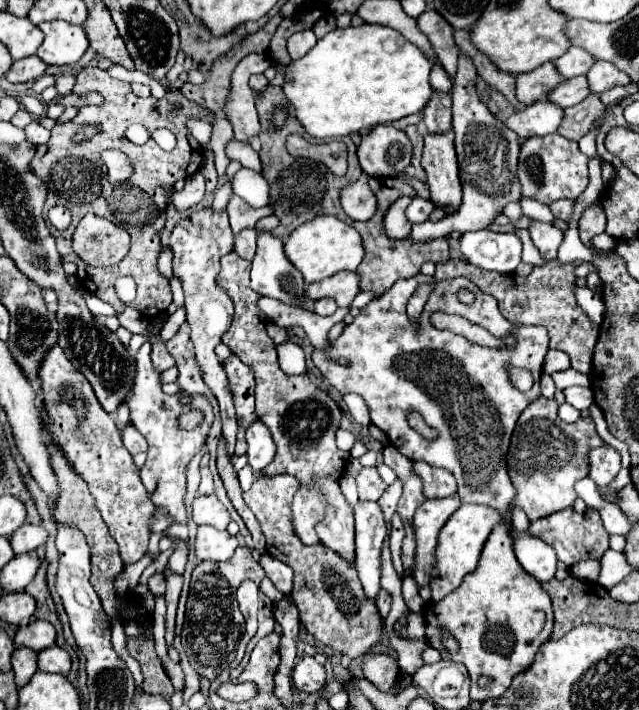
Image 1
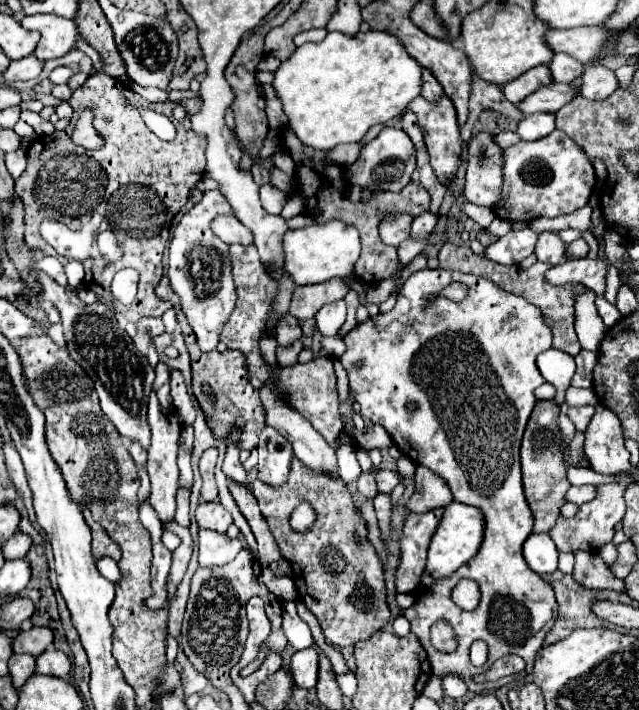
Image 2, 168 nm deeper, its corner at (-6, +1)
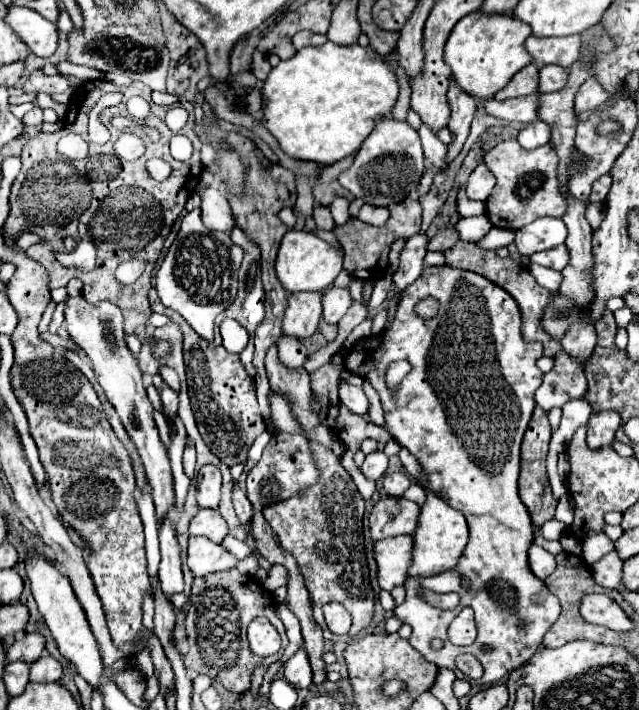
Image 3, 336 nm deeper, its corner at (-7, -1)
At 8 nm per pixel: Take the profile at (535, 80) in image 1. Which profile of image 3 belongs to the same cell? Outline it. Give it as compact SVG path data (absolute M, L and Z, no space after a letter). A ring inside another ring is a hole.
M527 64L523 70L519 70L511 82L499 90L495 94L497 100L507 100L507 98L517 98L517 96L527 96L527 94L535 94L539 86L539 68L537 64Z

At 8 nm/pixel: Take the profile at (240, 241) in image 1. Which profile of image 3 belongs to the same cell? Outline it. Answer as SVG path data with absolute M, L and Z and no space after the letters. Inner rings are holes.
M205 188L205 192L201 194L201 214L203 214L203 224L209 230L221 230L229 234L235 224L227 198L215 188Z

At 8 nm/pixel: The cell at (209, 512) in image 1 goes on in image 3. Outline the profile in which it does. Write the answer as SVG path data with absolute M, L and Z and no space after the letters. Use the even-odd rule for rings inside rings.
M201 508L189 524L189 534L191 536L205 536L211 542L221 544L221 540L227 536L227 524L217 510Z

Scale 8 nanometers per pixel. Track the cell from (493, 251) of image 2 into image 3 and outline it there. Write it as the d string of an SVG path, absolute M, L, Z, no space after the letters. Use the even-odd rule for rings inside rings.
M537 218L515 234L515 246L523 256L565 244L565 224L561 218Z

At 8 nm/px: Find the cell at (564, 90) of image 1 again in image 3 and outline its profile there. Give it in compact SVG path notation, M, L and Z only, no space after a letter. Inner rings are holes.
M529 94L523 98L511 98L503 102L497 102L495 98L491 98L483 102L483 108L489 116L509 120L509 122L531 124L533 120L537 120L537 96L535 94Z

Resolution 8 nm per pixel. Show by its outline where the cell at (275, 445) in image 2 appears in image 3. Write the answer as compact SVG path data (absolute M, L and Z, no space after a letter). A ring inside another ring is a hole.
M275 434L265 446L261 460L249 470L245 480L245 492L253 510L261 510L263 506L271 506L275 502L283 502L287 498L293 498L295 494L301 494L317 480L319 468L309 448L309 442L297 434Z

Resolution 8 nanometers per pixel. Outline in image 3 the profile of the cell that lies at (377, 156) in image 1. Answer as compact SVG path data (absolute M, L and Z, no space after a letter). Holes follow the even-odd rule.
M387 116L375 122L375 130L357 150L351 168L347 168L339 176L339 182L343 188L347 188L355 198L361 198L365 204L391 208L393 204L405 200L419 186L423 172L425 172L423 148L417 130L411 128L405 120L399 122Z

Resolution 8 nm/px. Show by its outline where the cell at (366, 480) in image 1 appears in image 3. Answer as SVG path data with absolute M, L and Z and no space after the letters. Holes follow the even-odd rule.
M395 472L395 474L387 474L383 480L383 488L389 496L403 496L403 492L409 488L411 480L407 474L403 472Z

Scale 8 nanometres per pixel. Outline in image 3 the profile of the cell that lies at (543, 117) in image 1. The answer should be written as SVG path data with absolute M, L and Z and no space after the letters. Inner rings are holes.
M539 120L527 124L527 126L519 132L519 136L517 136L519 144L521 144L523 148L527 148L527 150L533 150L533 148L539 148L539 146L547 144L549 138L551 138L549 126L547 126L545 122L539 122Z

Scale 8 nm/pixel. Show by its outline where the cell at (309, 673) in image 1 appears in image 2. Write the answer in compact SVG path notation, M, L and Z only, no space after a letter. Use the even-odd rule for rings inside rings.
M314 648L298 650L292 656L290 672L298 688L314 688L318 682L318 652L314 652Z

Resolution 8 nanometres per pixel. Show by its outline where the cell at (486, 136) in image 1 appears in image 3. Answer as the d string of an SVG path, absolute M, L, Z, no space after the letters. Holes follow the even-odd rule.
M479 164L471 176L469 176L469 182L467 182L467 196L471 200L481 200L485 202L491 194L495 186L495 176L491 174L491 170L485 166L485 164Z

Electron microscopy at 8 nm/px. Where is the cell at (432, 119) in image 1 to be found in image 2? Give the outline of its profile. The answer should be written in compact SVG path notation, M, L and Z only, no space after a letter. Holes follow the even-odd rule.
M424 70L424 74L422 74L422 80L424 80L422 98L428 100L428 102L438 102L438 100L442 98L442 94L444 94L440 82L438 82L430 72L426 72L426 70Z

